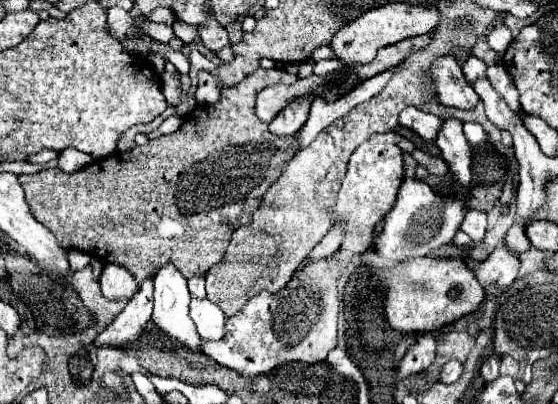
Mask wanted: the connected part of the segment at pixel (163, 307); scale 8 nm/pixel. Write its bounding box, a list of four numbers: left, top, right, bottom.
[153,265,201,353]

